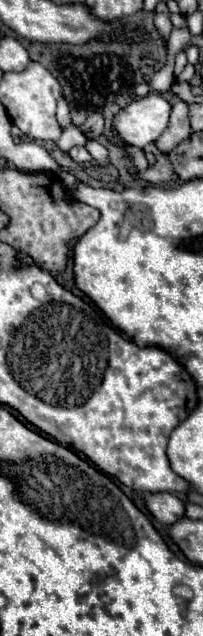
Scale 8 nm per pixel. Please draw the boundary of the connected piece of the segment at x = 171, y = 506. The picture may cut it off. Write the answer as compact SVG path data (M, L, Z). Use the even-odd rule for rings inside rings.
M157 492L157 494L147 494L145 496L149 512L163 524L171 526L173 522L181 520L185 516L185 502L169 492Z

